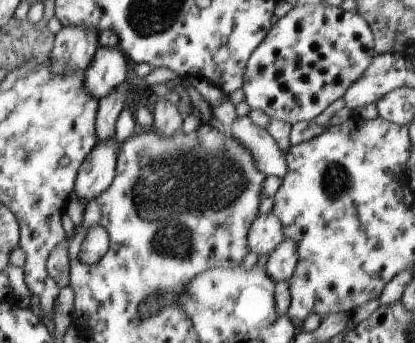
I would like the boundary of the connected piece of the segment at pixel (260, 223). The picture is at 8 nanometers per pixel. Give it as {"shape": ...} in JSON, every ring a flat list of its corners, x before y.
{"shape":[[272,212,260,214,250,225,247,238,249,251,254,255,270,255,285,240,284,227]]}

